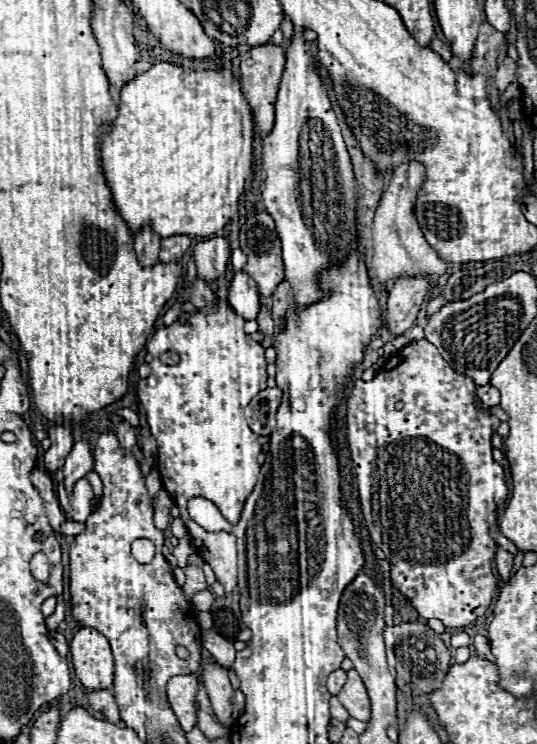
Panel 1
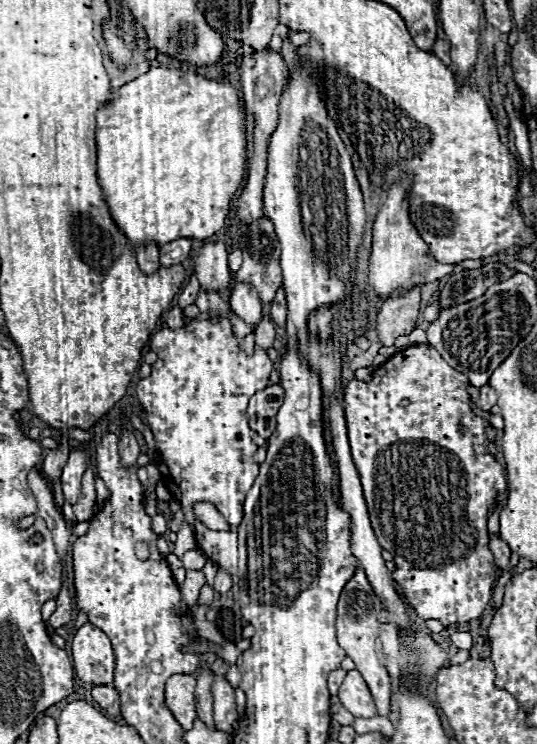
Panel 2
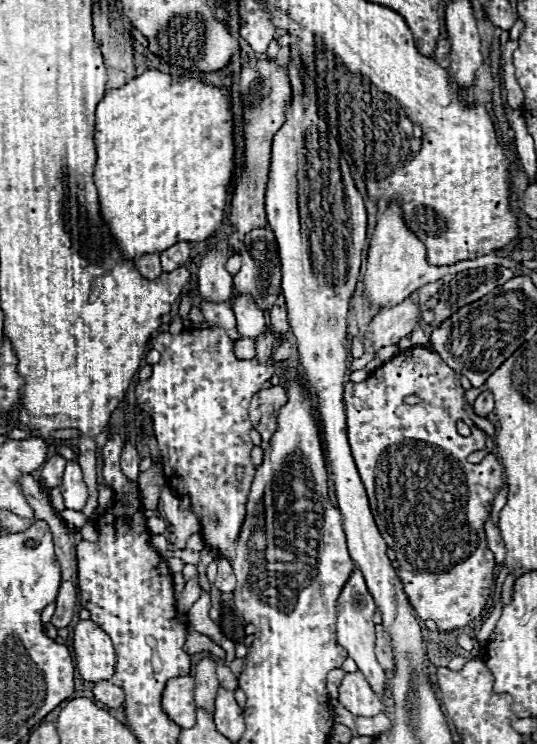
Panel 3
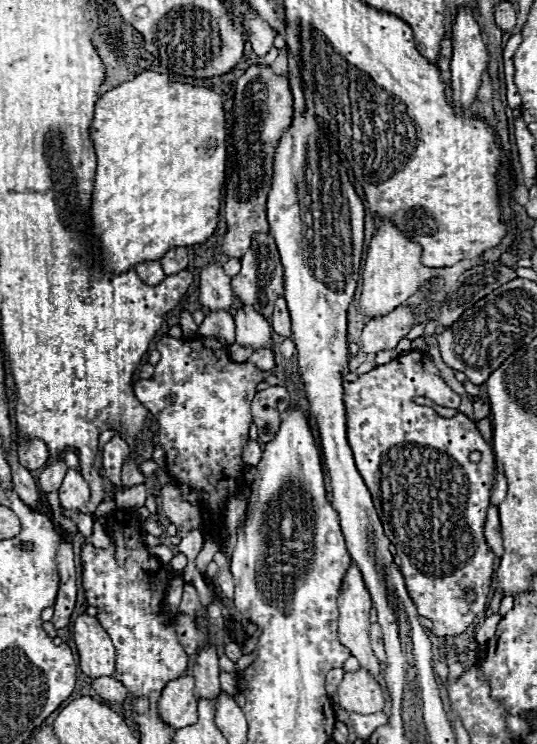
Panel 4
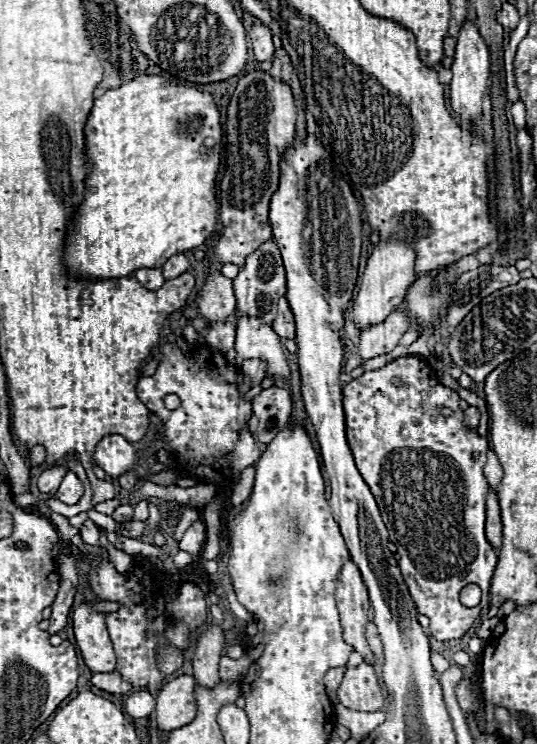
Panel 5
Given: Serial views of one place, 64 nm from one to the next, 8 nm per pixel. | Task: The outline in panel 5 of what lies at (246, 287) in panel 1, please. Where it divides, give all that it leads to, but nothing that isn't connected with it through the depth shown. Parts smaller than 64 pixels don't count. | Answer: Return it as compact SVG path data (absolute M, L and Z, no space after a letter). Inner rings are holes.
M238 318L236 326L236 358L232 366L240 368L244 360L264 360L268 364L266 378L290 380L290 368L284 356L284 346L276 332L256 318Z

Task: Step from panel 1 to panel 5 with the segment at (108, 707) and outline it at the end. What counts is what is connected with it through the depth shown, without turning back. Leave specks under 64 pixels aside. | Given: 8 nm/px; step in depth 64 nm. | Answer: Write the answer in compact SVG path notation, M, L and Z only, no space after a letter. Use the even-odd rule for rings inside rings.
M96 672L92 674L92 684L114 696L124 696L132 690L132 684L128 684L118 672Z

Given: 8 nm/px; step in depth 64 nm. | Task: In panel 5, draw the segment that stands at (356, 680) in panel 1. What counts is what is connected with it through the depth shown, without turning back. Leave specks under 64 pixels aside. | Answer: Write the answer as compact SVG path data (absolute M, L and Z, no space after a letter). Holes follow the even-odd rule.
M364 662L360 666L348 666L338 686L338 700L352 710L380 710L384 704L384 696L374 666Z

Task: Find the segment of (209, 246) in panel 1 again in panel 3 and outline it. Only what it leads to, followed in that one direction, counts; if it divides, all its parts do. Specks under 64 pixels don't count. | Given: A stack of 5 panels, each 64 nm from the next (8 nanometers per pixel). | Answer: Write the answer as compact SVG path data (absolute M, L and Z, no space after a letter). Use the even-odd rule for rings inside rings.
M212 250L204 256L198 268L198 290L206 302L230 302L232 300L232 276L224 268L226 256Z

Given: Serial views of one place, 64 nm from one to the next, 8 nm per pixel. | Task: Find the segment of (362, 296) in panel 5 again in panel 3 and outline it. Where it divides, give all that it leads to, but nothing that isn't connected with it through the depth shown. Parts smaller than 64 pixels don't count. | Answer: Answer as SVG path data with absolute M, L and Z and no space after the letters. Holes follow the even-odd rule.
M388 206L388 210L380 216L376 230L370 240L368 250L368 262L364 272L364 296L370 306L376 306L378 310L396 306L402 300L406 300L410 294L414 294L424 284L440 280L444 274L456 272L456 266L432 266L426 262L426 248L424 244L406 228L400 208Z

